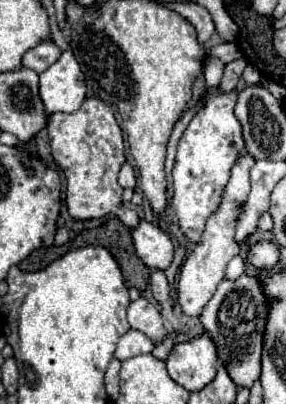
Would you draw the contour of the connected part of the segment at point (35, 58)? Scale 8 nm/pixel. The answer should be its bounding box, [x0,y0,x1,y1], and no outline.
[21,40,61,74]

